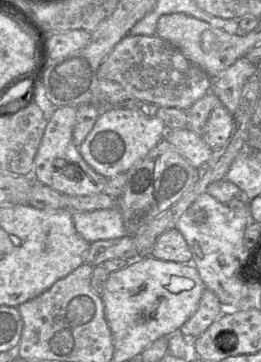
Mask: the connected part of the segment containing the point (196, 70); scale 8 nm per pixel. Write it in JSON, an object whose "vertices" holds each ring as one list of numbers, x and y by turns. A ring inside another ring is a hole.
{"vertices":[[157,34,126,35,100,64,97,79,103,91,104,109,126,100,138,99,162,107,186,110,204,96,213,83,208,73]]}

